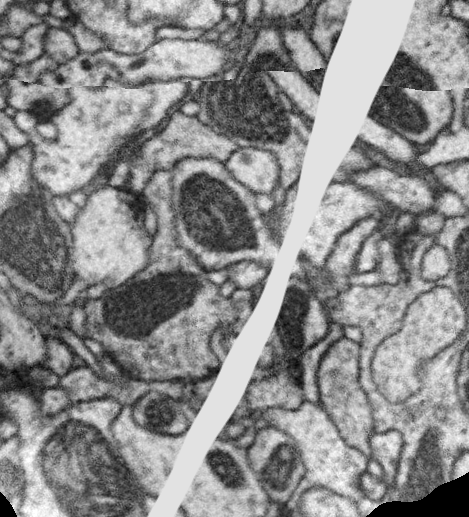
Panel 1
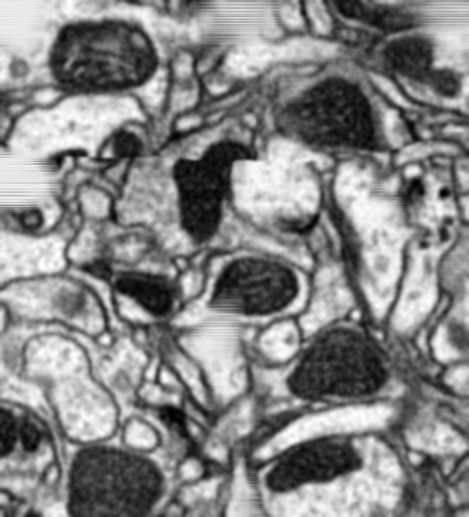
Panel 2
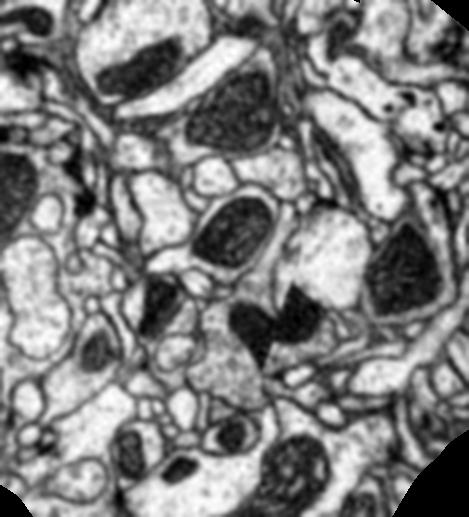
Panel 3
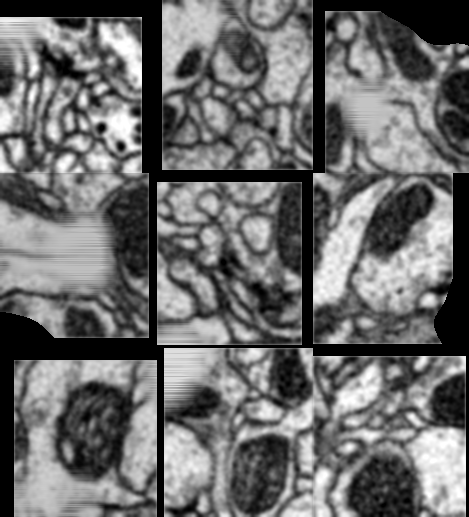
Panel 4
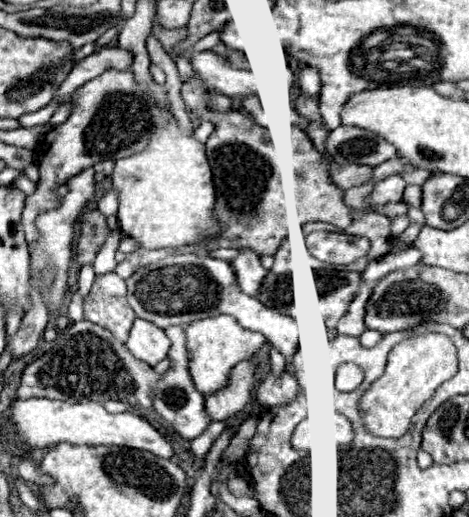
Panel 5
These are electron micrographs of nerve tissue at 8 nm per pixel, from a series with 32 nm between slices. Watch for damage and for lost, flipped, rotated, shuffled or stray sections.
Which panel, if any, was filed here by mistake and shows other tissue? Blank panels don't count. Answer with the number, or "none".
none

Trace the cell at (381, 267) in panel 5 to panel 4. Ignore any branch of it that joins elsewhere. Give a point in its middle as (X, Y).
(283, 134)

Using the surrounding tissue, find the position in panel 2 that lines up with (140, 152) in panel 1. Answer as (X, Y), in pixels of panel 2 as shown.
(336, 254)

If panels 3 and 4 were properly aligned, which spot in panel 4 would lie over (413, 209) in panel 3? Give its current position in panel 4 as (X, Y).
(82, 43)

